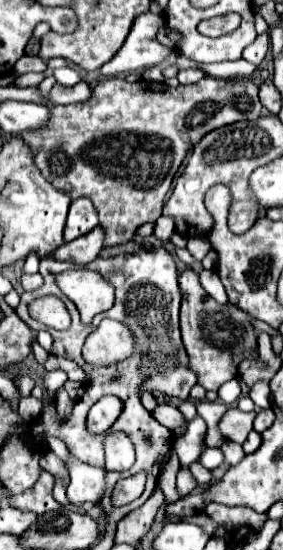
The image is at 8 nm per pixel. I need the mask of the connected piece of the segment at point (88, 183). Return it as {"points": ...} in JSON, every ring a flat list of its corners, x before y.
{"points":[[104,78,94,86,90,100,82,104,46,106,50,108,50,126,38,132,24,132,20,136,34,150,34,162,46,180,50,180,58,190,64,190,70,198,86,196,94,202,100,214,100,224,106,232,106,246,128,242,142,224,158,220,172,178,188,148,194,146,198,138,232,122,256,120,262,110,262,104,258,102,258,86,250,78,202,78,196,84,178,87,144,80,130,84,124,78]]}

